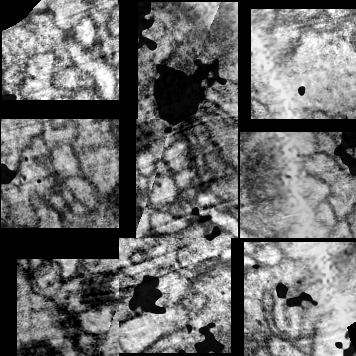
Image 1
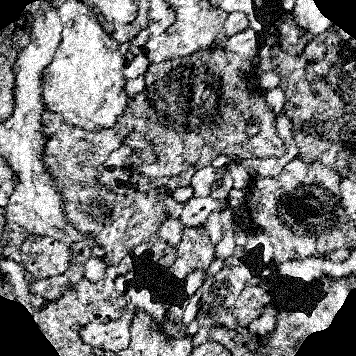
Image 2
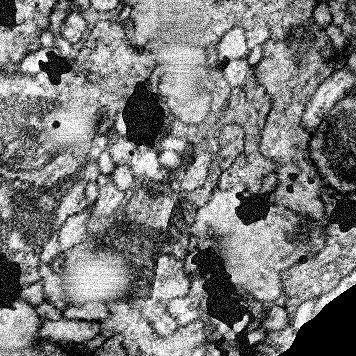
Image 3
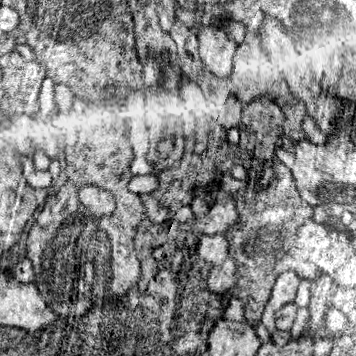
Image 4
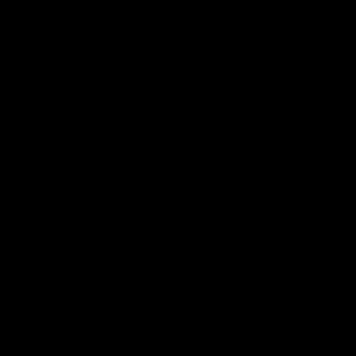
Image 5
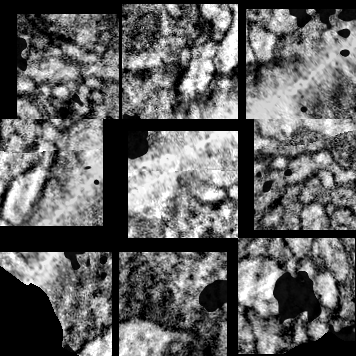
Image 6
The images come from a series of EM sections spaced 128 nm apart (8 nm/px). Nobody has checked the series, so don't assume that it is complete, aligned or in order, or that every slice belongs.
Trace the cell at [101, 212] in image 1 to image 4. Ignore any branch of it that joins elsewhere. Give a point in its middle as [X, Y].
[64, 95]

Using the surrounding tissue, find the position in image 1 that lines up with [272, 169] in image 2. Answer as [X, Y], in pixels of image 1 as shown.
[167, 249]

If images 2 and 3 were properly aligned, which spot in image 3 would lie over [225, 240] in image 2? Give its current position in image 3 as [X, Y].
[108, 93]

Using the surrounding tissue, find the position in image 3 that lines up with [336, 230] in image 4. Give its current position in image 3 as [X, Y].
[185, 269]

